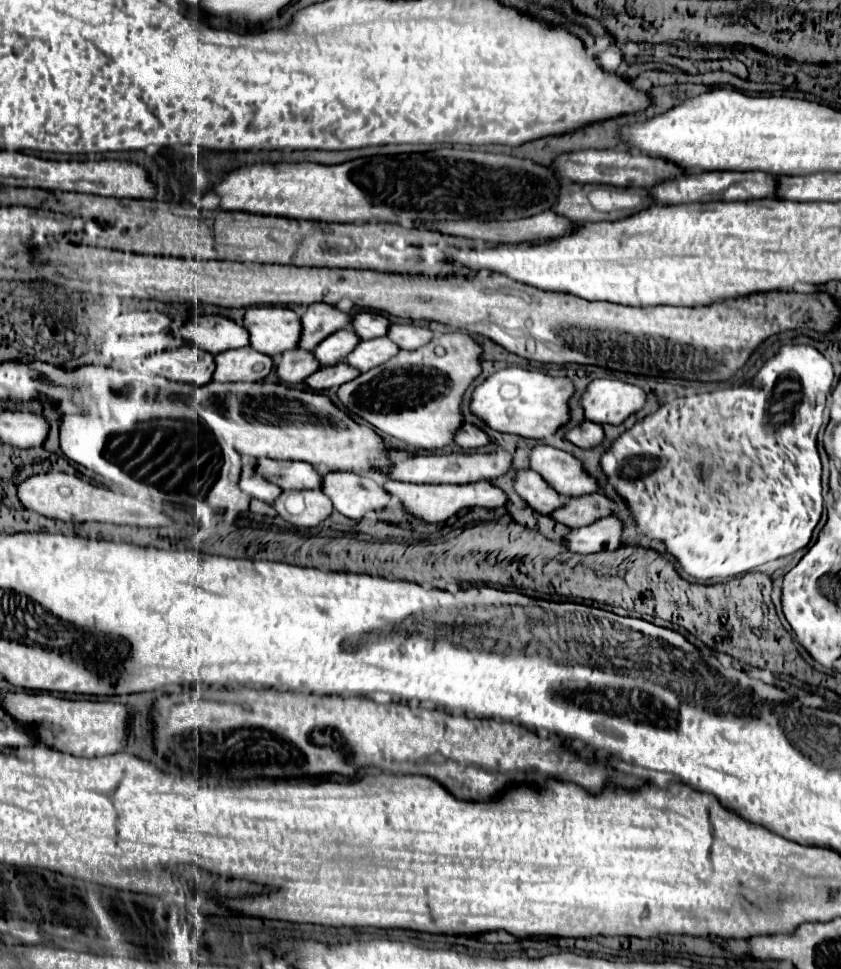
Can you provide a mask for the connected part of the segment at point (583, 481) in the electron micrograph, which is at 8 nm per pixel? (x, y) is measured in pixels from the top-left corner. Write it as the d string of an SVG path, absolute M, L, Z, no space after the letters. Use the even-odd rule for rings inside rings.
M536 445L530 449L530 467L564 497L600 493L598 479L588 475L582 467L582 461L566 451L548 445Z

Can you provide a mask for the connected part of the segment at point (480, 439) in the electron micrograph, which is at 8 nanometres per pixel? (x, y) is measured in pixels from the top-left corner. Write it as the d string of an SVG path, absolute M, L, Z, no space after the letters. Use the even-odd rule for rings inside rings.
M464 423L460 427L460 431L456 433L454 437L454 443L462 449L478 449L478 447L484 447L490 443L490 437L478 429L476 425L470 425L470 423Z

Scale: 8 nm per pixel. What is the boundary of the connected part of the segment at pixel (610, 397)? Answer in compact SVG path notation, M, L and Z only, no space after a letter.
M596 379L588 385L580 403L588 421L620 425L644 407L646 393L618 379Z

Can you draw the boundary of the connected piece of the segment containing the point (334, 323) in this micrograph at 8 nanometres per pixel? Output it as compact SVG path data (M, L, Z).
M312 303L302 315L302 349L314 349L320 341L332 335L338 329L346 329L352 321L350 313L344 313L328 303Z

